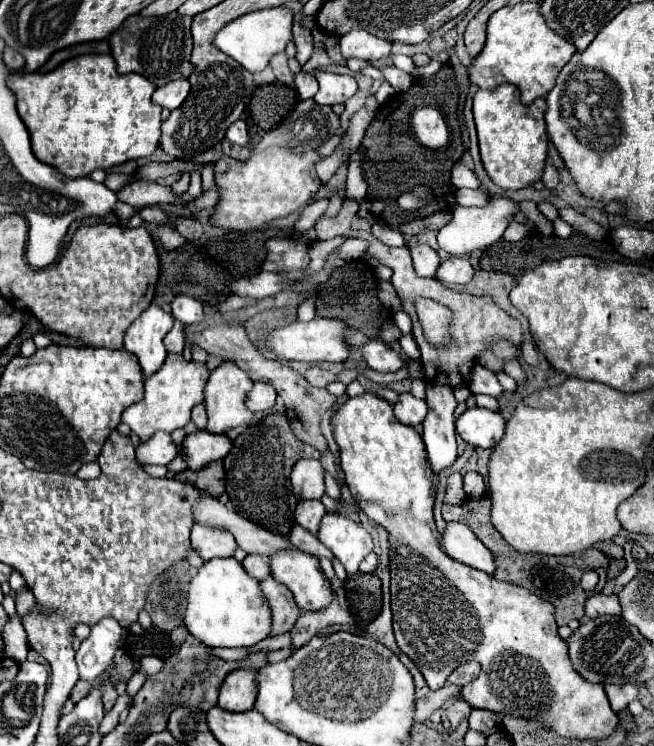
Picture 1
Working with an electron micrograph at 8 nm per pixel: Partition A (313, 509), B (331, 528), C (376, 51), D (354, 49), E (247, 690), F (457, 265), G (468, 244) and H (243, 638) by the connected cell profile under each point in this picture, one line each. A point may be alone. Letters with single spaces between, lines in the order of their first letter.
A
B
C D
E
F
G
H

